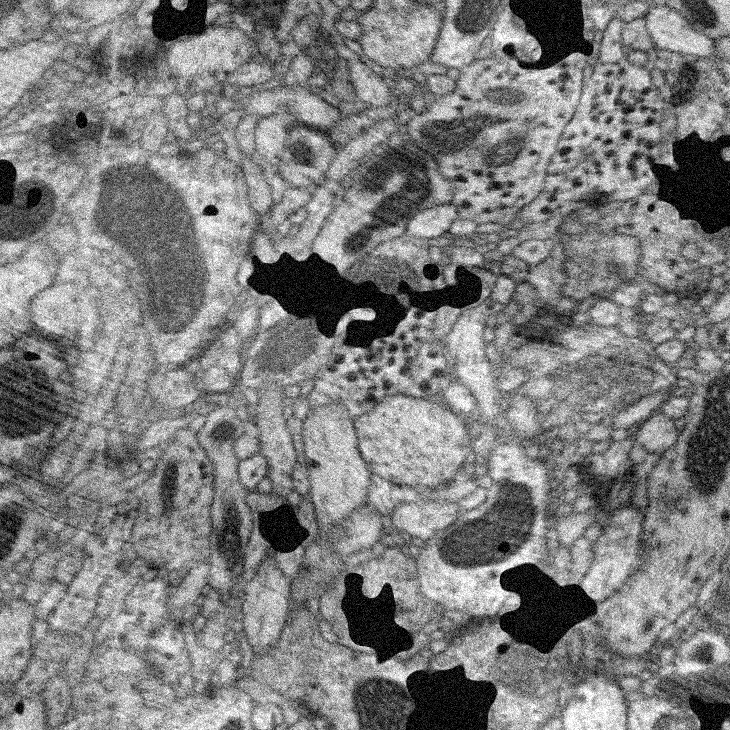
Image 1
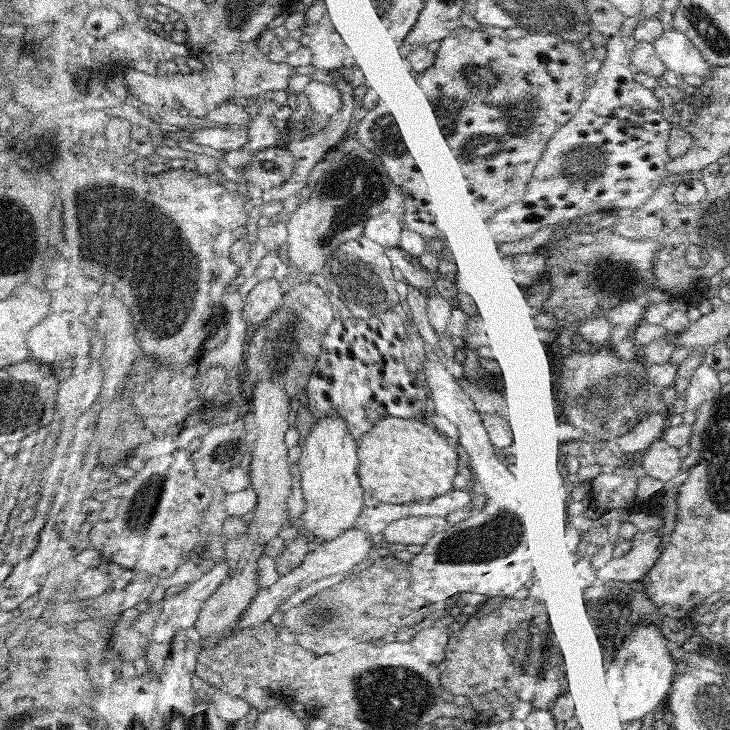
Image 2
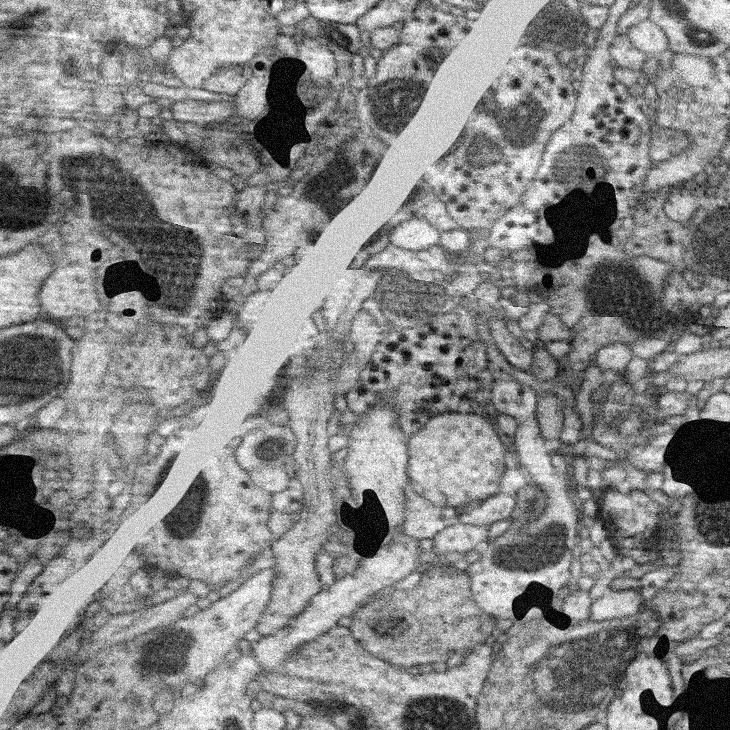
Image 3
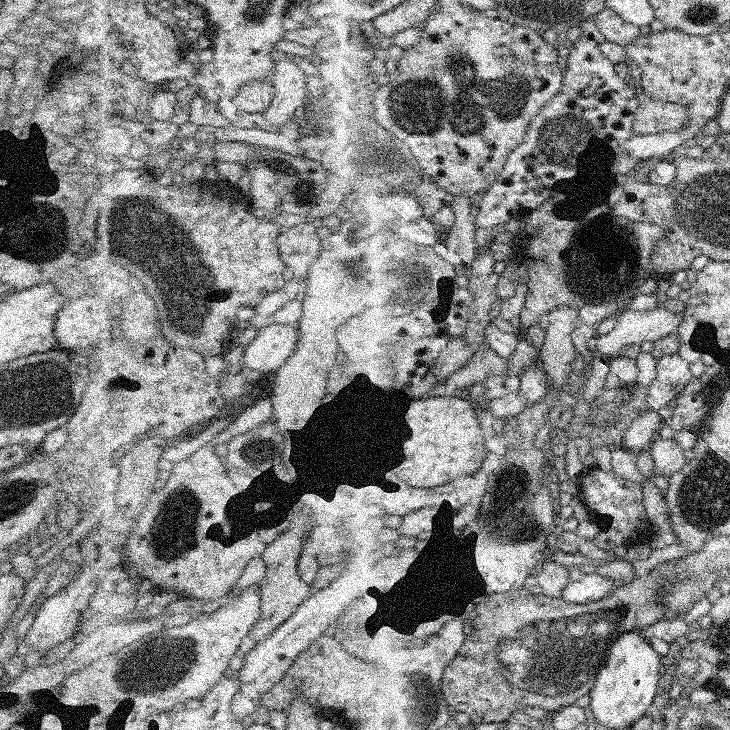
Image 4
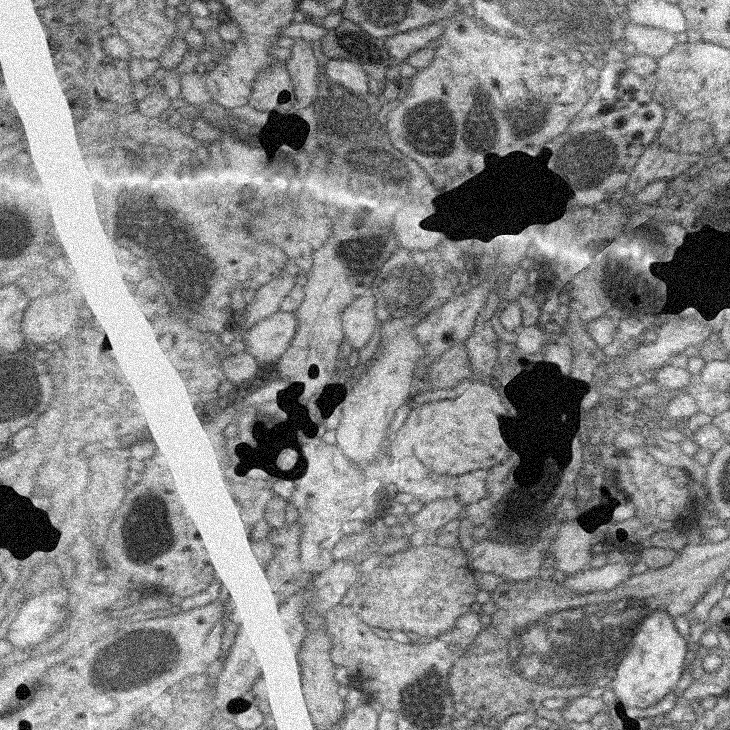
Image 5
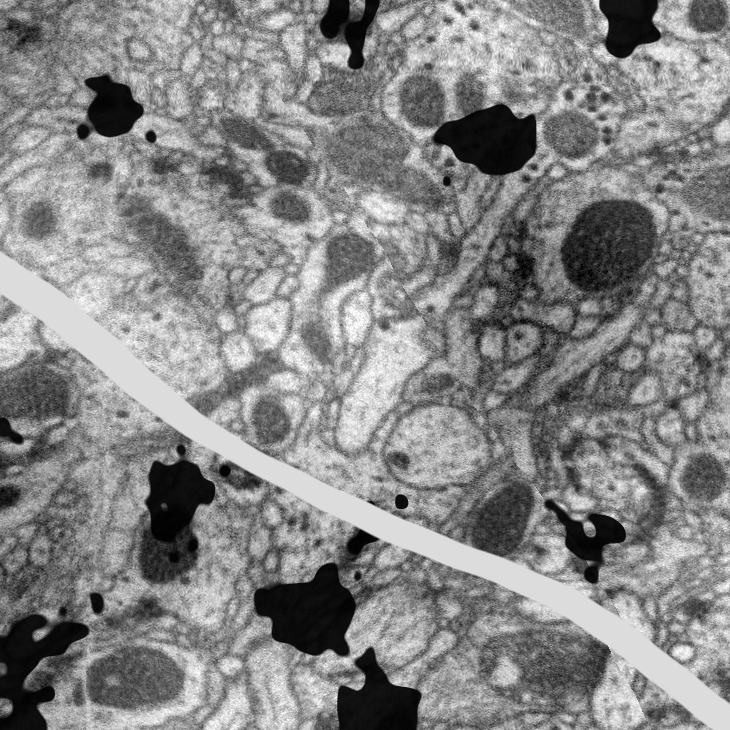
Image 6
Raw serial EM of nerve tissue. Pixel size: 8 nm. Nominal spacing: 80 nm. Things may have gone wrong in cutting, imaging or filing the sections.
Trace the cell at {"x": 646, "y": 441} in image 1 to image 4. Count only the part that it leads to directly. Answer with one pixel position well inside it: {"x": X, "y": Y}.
{"x": 669, "y": 459}

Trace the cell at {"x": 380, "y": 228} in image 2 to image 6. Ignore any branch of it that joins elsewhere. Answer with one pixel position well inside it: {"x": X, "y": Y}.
{"x": 382, "y": 208}

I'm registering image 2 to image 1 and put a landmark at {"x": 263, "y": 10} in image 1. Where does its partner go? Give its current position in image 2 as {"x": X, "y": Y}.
{"x": 227, "y": 59}

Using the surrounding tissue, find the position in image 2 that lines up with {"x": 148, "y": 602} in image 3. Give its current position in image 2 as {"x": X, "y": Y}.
{"x": 95, "y": 593}

